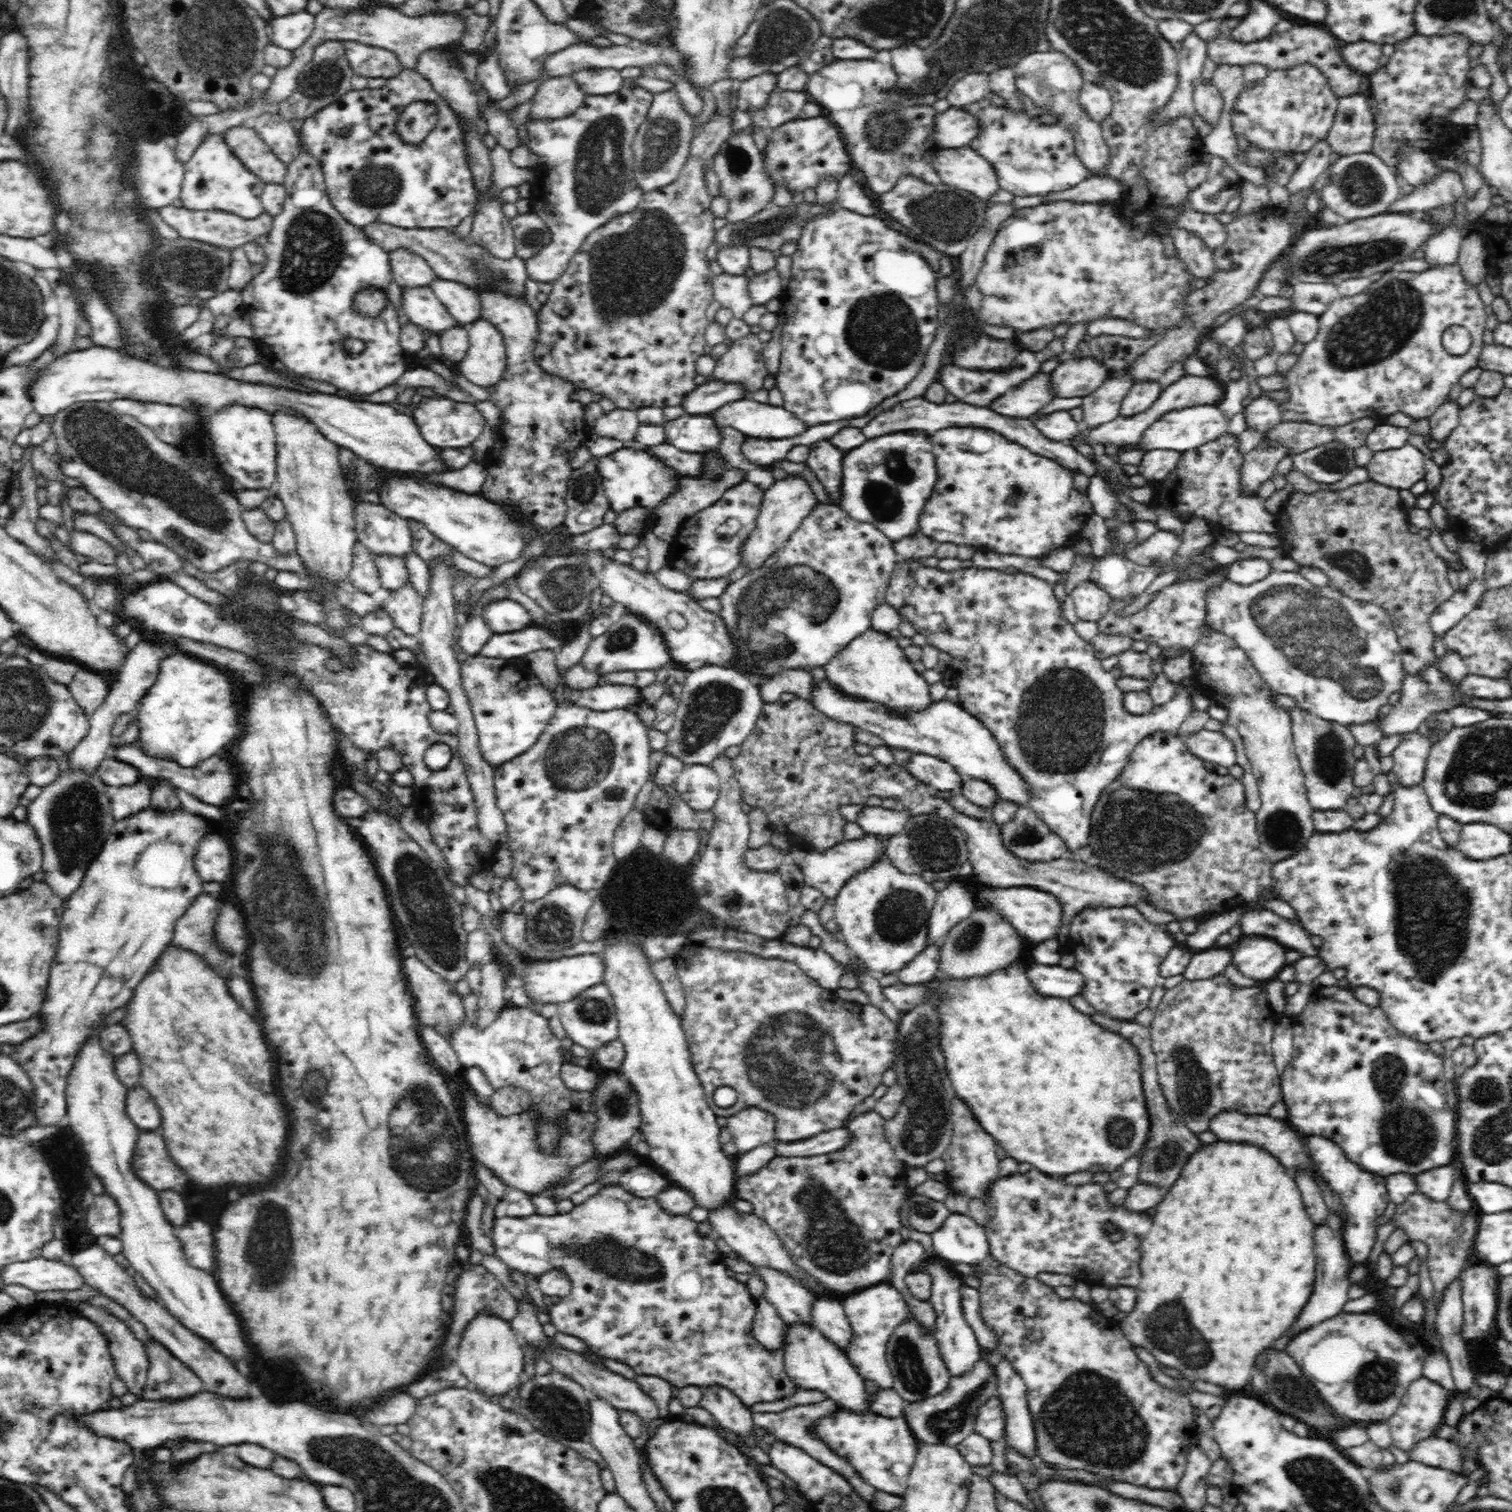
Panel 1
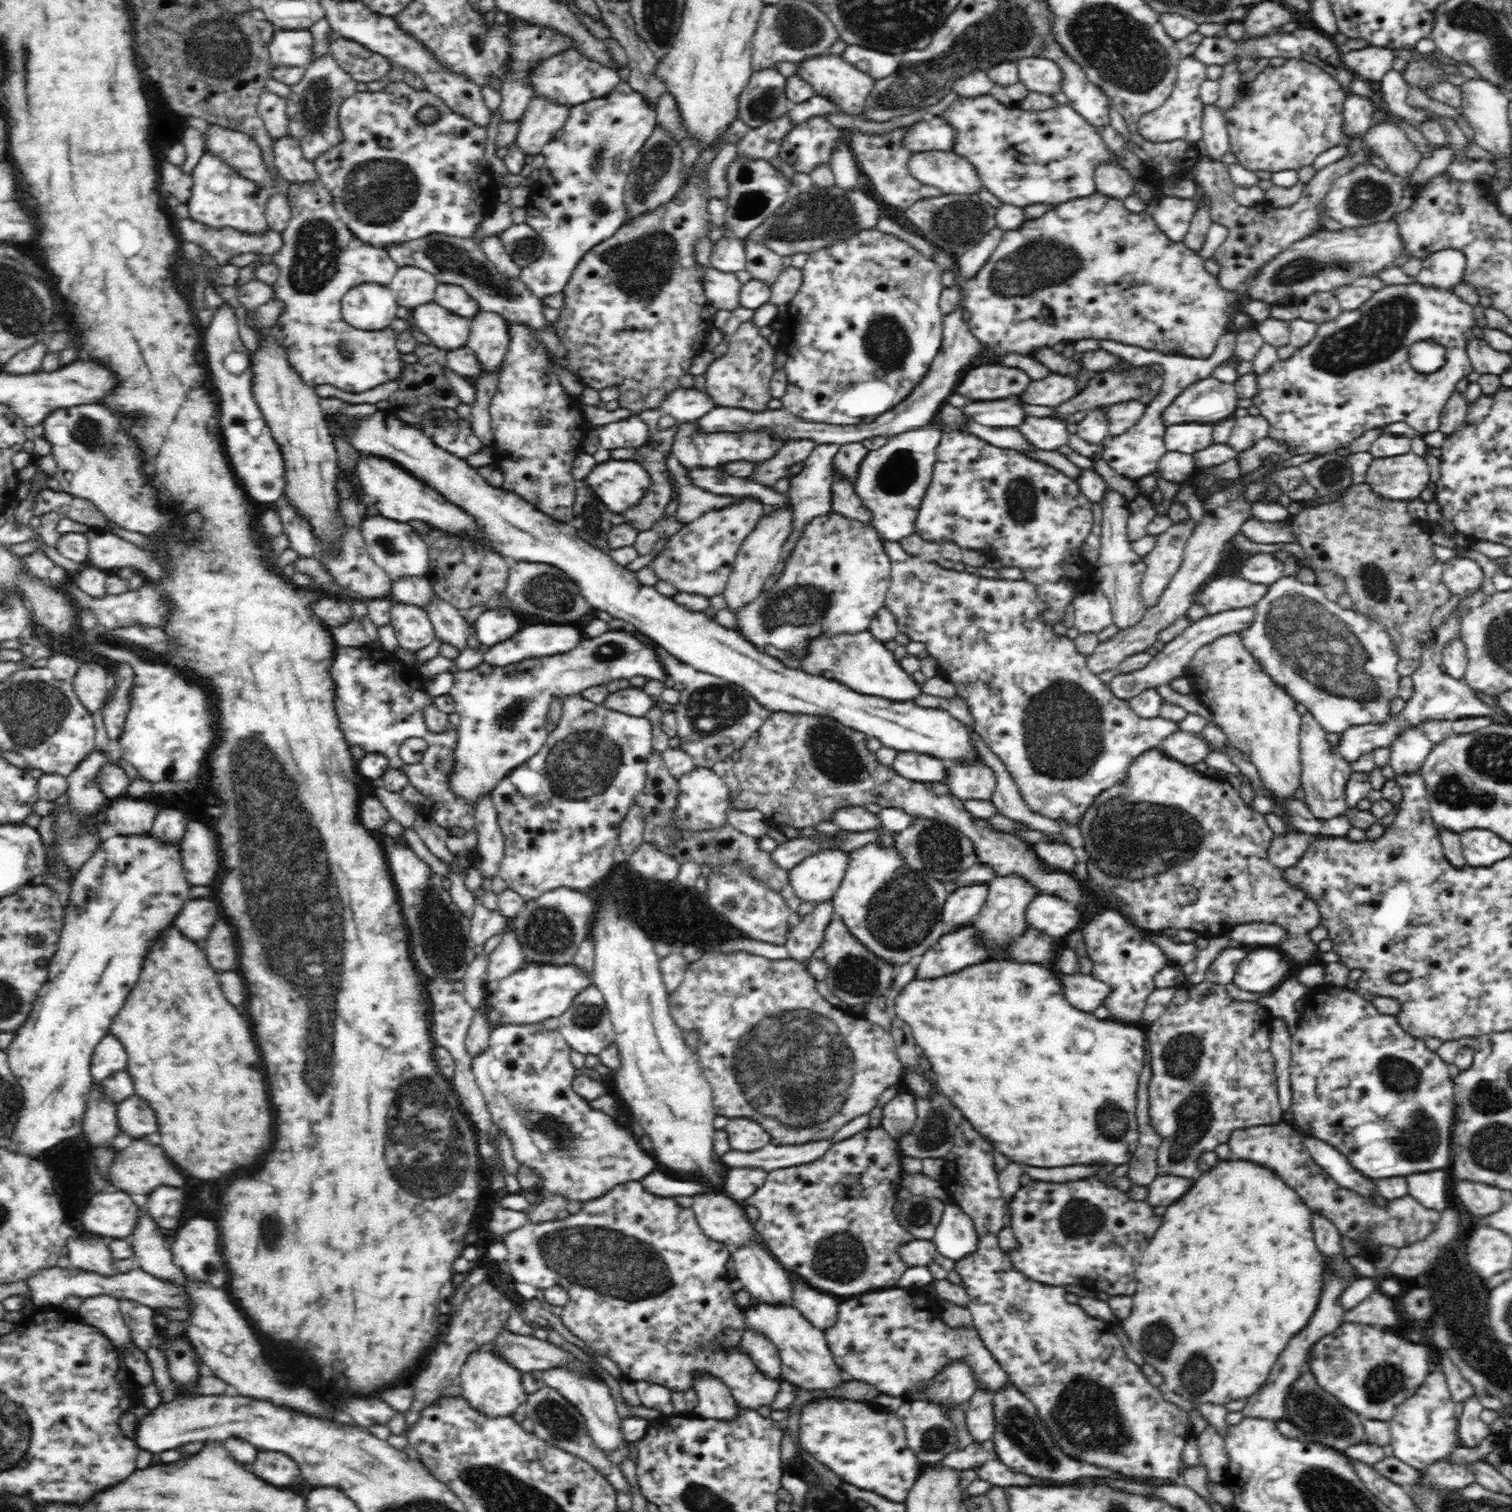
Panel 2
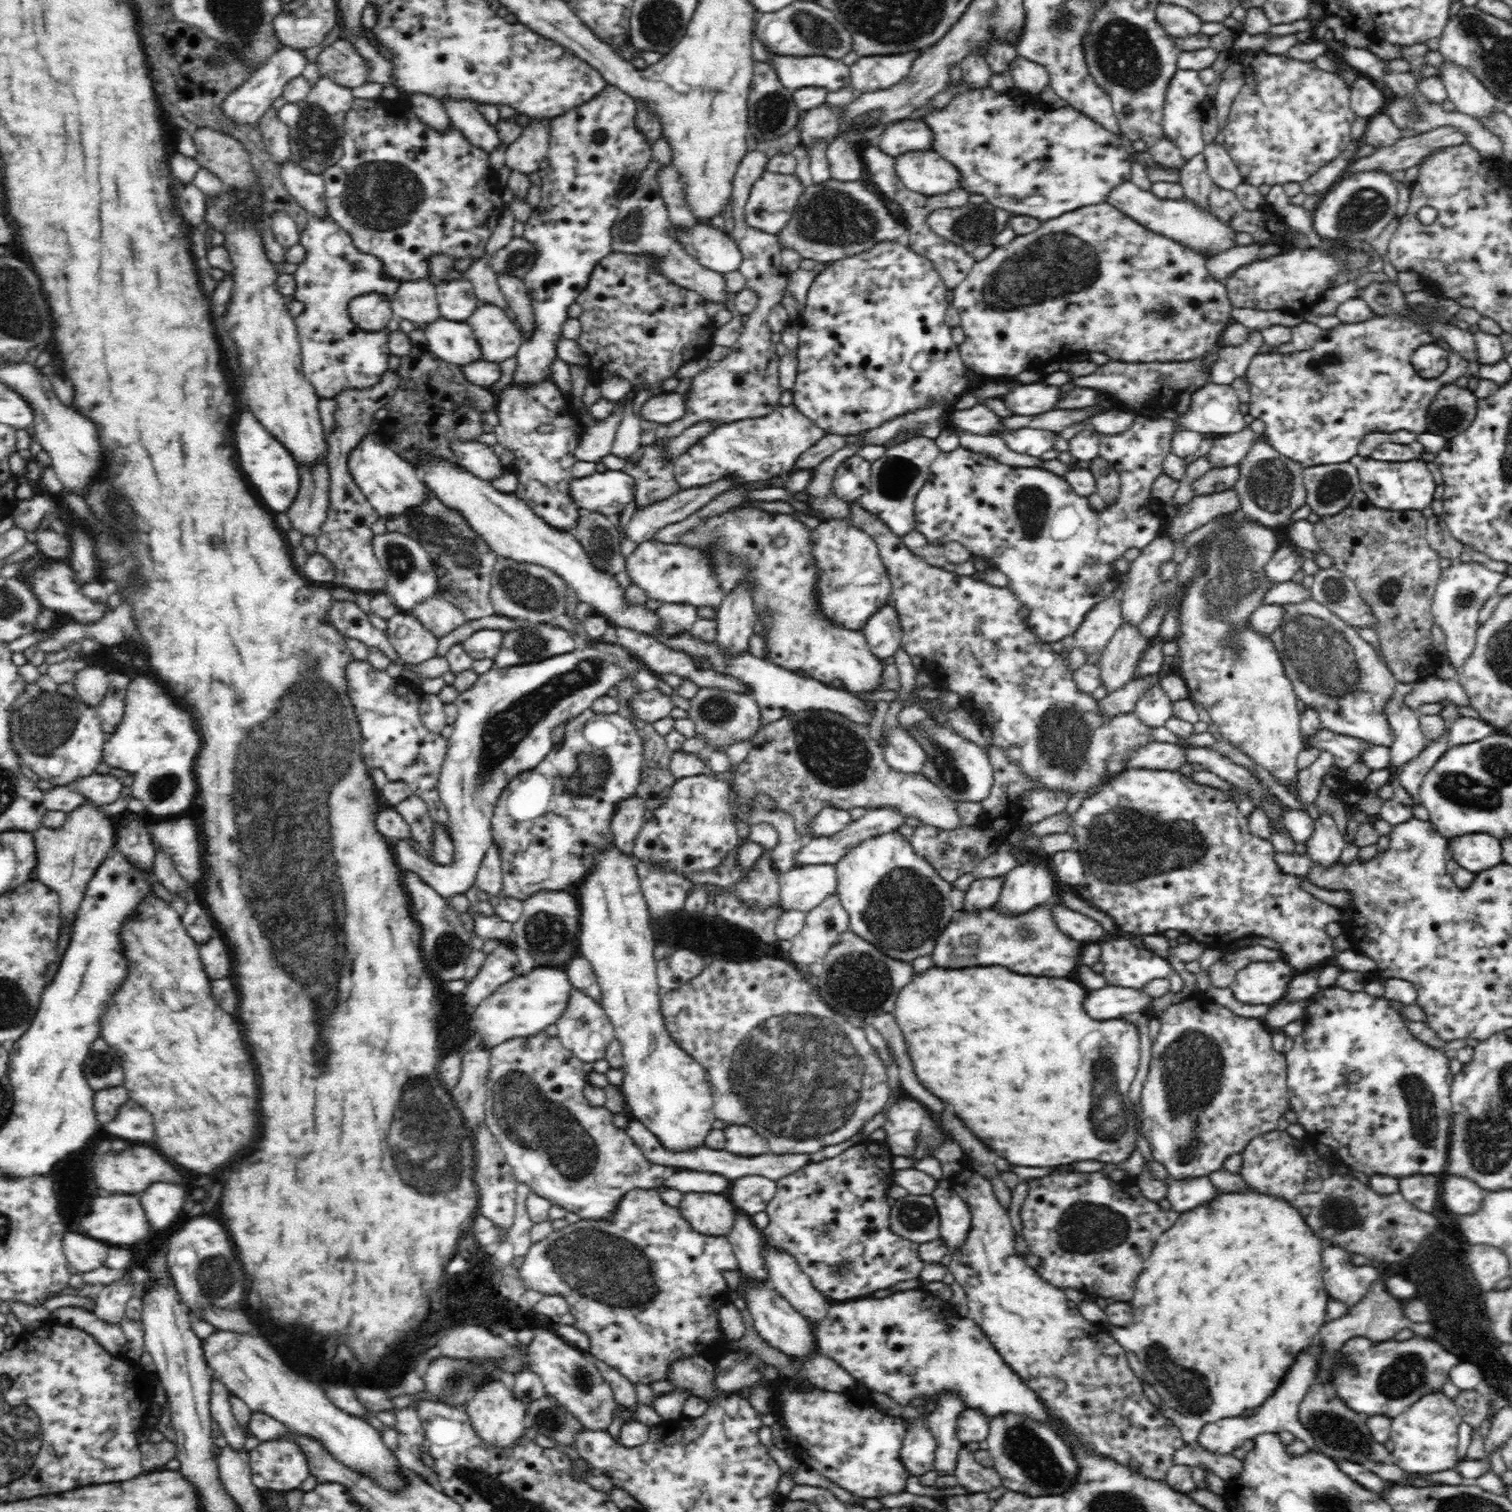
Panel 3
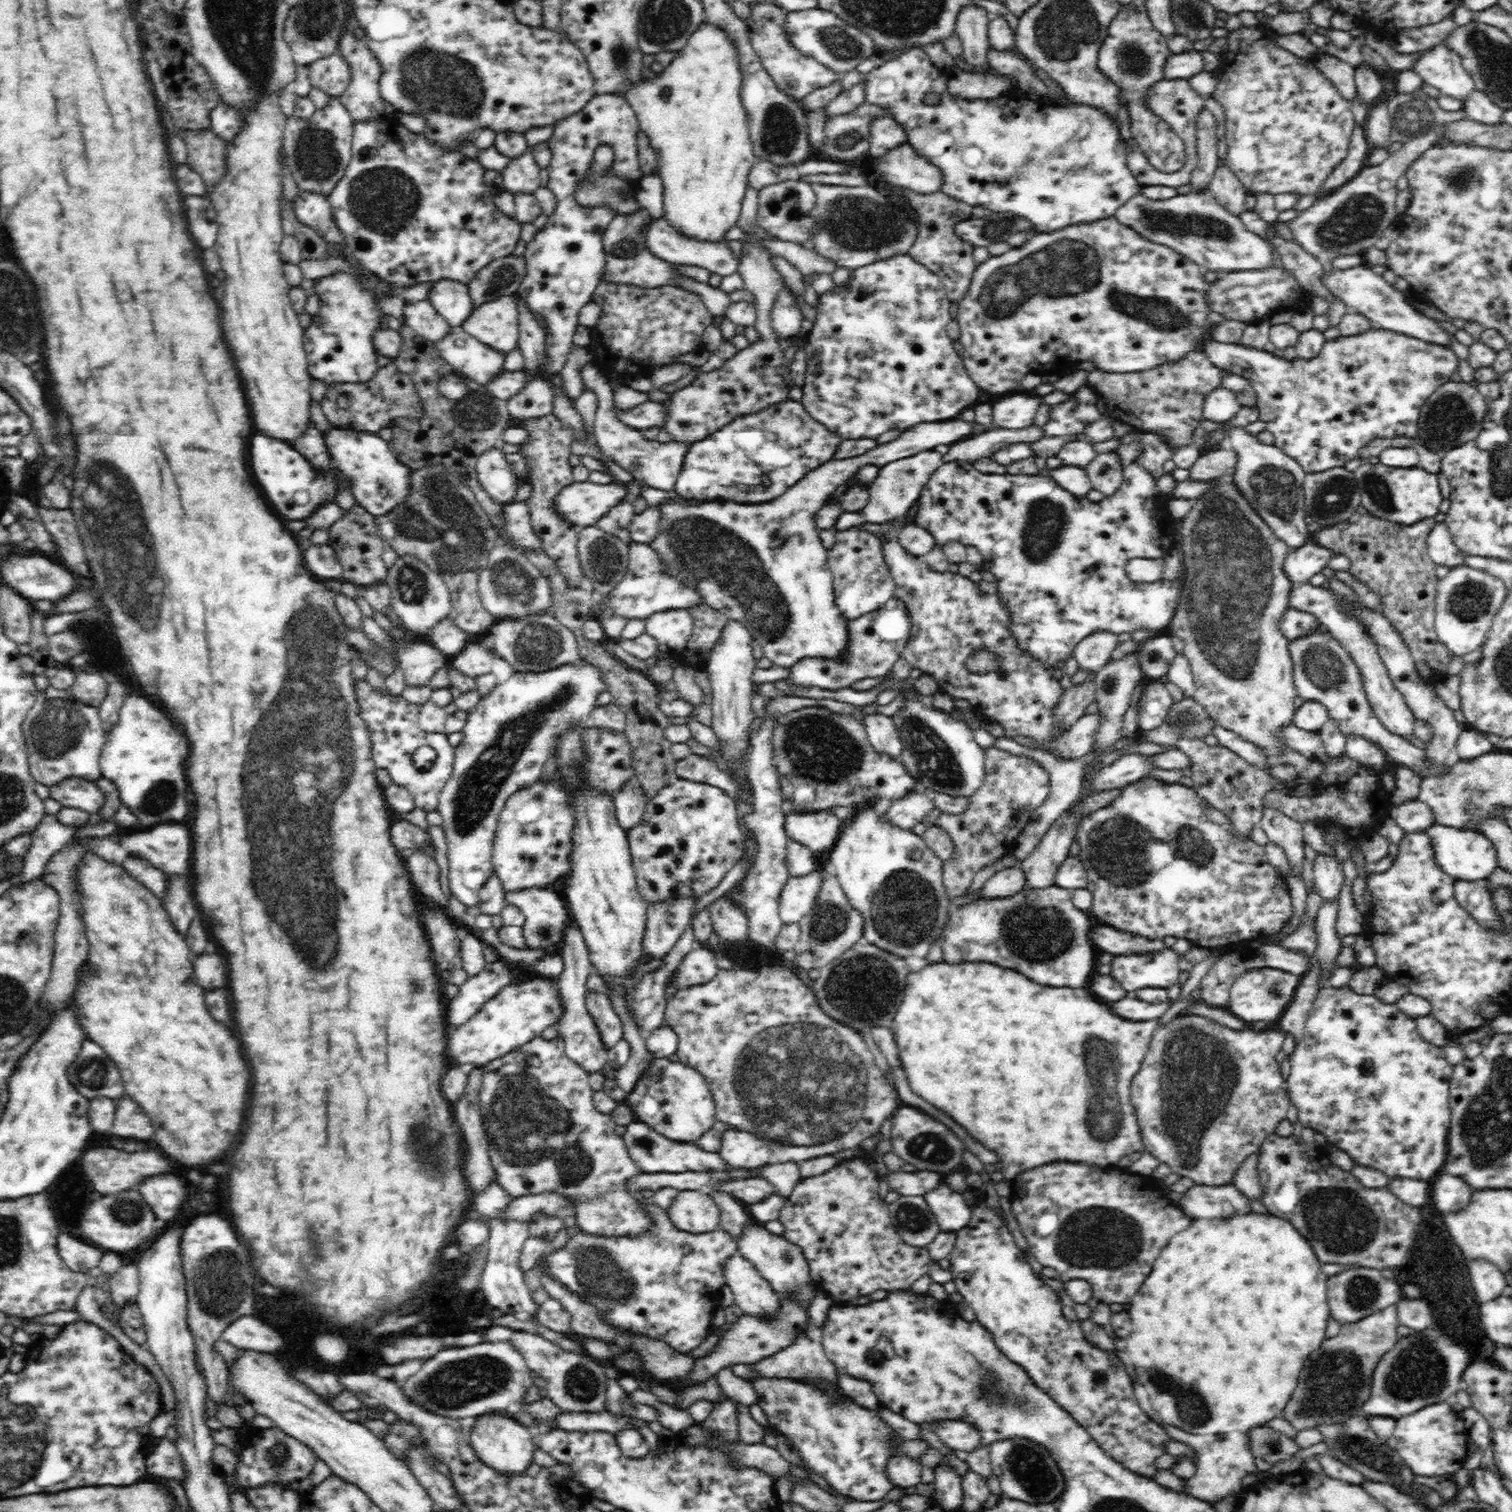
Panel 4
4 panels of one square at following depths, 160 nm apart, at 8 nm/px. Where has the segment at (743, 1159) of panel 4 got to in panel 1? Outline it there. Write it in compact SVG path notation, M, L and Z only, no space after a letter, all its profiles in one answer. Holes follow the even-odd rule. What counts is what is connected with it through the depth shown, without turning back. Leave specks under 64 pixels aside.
M756 1107L738 1111L728 1117L727 1127L739 1154L776 1141L774 1116Z

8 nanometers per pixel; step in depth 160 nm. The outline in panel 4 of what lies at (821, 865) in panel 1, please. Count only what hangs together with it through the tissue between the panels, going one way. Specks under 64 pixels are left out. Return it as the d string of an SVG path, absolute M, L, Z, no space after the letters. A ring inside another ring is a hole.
M822 870L812 871L803 877L790 877L784 885L779 903L779 917L783 925L800 922L815 906L821 890Z

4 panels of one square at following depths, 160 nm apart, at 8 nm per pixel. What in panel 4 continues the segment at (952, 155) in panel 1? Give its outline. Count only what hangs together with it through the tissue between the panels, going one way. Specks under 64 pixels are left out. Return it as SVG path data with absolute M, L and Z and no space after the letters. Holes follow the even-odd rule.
M906 142L877 159L876 169L886 182L894 186L908 188L918 194L930 194L942 186L942 171Z

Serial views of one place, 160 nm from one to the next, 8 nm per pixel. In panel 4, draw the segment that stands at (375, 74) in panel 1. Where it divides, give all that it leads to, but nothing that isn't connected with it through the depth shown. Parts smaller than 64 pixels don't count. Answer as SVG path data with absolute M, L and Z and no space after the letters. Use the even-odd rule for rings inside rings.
M338 52L308 65L307 76L312 87L331 97L340 96L351 84L350 67Z

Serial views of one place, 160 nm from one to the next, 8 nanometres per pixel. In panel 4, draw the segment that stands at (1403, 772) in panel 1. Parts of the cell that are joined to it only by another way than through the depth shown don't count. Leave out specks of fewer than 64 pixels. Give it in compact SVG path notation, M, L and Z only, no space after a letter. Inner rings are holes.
M1308 583L1296 585L1289 594L1289 605L1296 610L1313 614L1319 622L1336 638L1344 649L1351 654L1352 661L1356 662L1356 667L1360 670L1360 680L1364 687L1364 693L1368 698L1368 705L1372 707L1375 717L1392 734L1404 738L1412 736L1415 718L1410 707L1405 703L1402 693L1393 685L1392 679L1384 666L1383 660L1379 655L1379 650L1372 635L1367 632L1367 626L1361 618L1357 618L1346 601L1342 597L1334 594L1332 590L1316 587Z

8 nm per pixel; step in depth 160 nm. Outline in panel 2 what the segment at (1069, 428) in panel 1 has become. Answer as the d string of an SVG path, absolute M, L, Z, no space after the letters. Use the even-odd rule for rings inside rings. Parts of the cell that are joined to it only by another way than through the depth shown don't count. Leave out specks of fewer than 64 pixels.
M1027 416L1024 423L1017 428L1032 448L1038 450L1056 451L1067 444L1069 434L1066 424L1054 418Z

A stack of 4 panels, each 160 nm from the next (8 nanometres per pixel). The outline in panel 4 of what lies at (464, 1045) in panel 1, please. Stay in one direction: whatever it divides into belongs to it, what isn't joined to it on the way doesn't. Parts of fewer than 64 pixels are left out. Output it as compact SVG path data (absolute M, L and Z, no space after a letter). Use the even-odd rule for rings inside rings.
M559 1036L554 1040L536 1038L489 1062L483 1068L478 1105L496 1181L512 1198L548 1192L572 1198L577 1226L591 1236L636 1238L648 1234L655 1225L651 1213L624 1189L628 1178L641 1173L639 1166L628 1155L624 1140L612 1134L617 1125L615 1120L596 1110L589 1074L568 1058L565 1043Z

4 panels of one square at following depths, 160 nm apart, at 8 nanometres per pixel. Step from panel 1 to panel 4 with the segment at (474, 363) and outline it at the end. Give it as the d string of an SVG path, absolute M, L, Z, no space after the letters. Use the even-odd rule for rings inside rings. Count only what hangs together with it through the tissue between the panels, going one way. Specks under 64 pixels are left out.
M502 294L494 302L478 307L463 323L462 330L505 356L517 348L519 324L516 296Z

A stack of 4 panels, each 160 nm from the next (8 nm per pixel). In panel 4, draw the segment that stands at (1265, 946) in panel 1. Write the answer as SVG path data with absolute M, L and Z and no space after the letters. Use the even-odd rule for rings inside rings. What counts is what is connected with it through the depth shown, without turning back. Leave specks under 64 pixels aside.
M1260 967L1246 971L1232 983L1226 1010L1249 1025L1258 1021L1266 1022L1266 1024L1277 1022L1285 1008L1288 1008L1292 1002L1300 979L1301 977L1295 974L1275 968Z

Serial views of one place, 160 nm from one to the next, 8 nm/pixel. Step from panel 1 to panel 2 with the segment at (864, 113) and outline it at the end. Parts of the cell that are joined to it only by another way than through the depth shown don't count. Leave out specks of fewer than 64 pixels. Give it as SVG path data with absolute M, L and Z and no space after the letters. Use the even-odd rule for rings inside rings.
M828 53L826 55L808 57L802 62L796 63L796 70L797 72L794 76L798 76L801 80L806 80L812 85L816 95L827 98L828 101L839 106L849 116L863 114L866 98L868 94L871 94L871 90L875 85L872 75L856 69L852 63L849 63L840 55ZM900 127L895 131L884 134L868 134L852 131L849 148L853 150L857 165L865 173L876 194L886 202L900 210L910 208L916 201L944 195L941 190L933 186L924 185L908 173L908 160L912 157L912 150L903 146L904 134L908 127Z

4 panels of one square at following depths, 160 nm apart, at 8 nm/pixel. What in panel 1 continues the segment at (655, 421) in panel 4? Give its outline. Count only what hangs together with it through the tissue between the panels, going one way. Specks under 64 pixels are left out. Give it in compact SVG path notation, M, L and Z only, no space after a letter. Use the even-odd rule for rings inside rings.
M714 379L690 390L680 402L680 406L685 414L710 416L721 406L740 400L743 395L742 385Z

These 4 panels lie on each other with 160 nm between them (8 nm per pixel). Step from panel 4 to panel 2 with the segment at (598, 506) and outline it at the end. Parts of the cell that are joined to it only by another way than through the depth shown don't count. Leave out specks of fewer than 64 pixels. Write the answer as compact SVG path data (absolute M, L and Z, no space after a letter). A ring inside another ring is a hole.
M609 459L598 463L583 484L608 510L621 514L644 497L651 478L644 466L632 459Z

